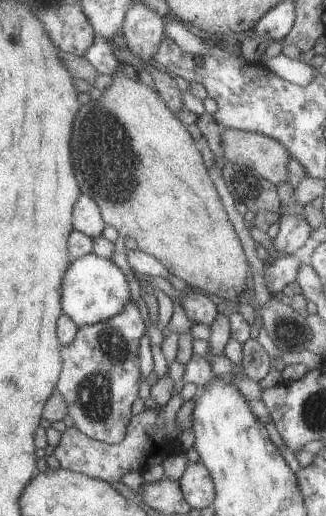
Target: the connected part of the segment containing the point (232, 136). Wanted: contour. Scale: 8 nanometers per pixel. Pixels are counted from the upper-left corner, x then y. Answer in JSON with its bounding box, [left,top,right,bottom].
[220,128,291,186]

